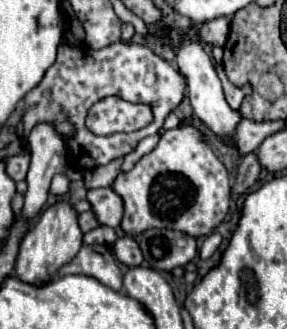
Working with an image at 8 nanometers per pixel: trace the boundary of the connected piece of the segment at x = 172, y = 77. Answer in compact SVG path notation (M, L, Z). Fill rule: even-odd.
M112 43L100 51L94 51L98 55L90 55L92 49L88 49L86 45L60 45L58 49L58 55L56 55L56 61L54 65L44 73L40 85L36 85L36 89L32 89L28 95L26 95L26 105L24 105L24 137L28 137L28 133L32 131L32 125L40 123L40 121L50 121L58 127L58 131L66 137L68 141L68 147L72 151L72 163L78 167L78 169L94 169L94 167L100 167L100 165L108 165L112 159L118 159L118 157L124 157L128 155L130 151L136 149L138 141L148 137L148 135L156 135L162 125L164 125L164 119L182 103L184 95L186 95L186 79L184 75L174 69L168 61L164 61L162 57L158 57L154 51L150 51L146 45L138 45L138 43ZM108 95L118 95L126 101L132 101L132 103L146 103L152 107L154 111L154 121L150 125L146 125L144 129L136 131L136 133L112 133L112 135L94 135L84 119L86 119L86 113L90 109L92 103L96 103L98 99L102 97L108 97Z

